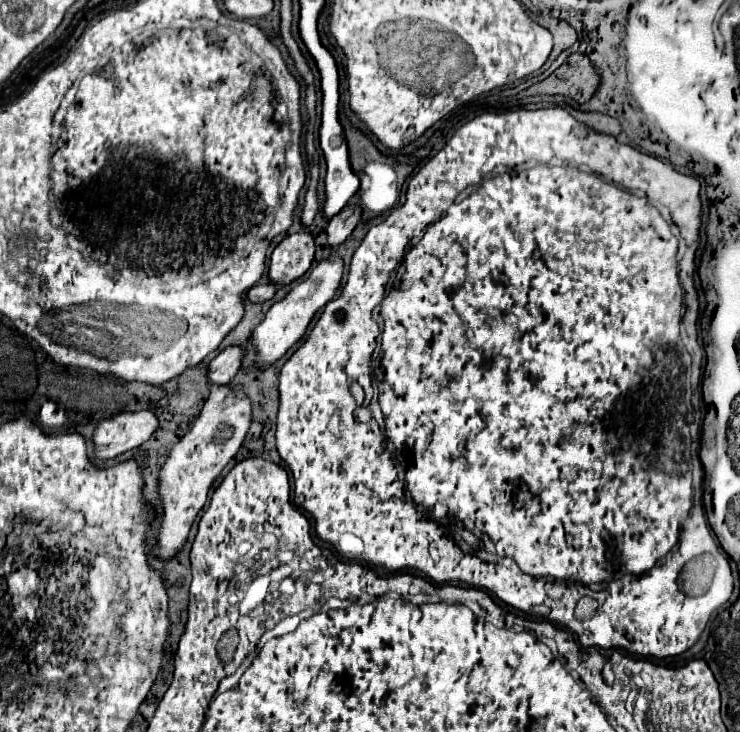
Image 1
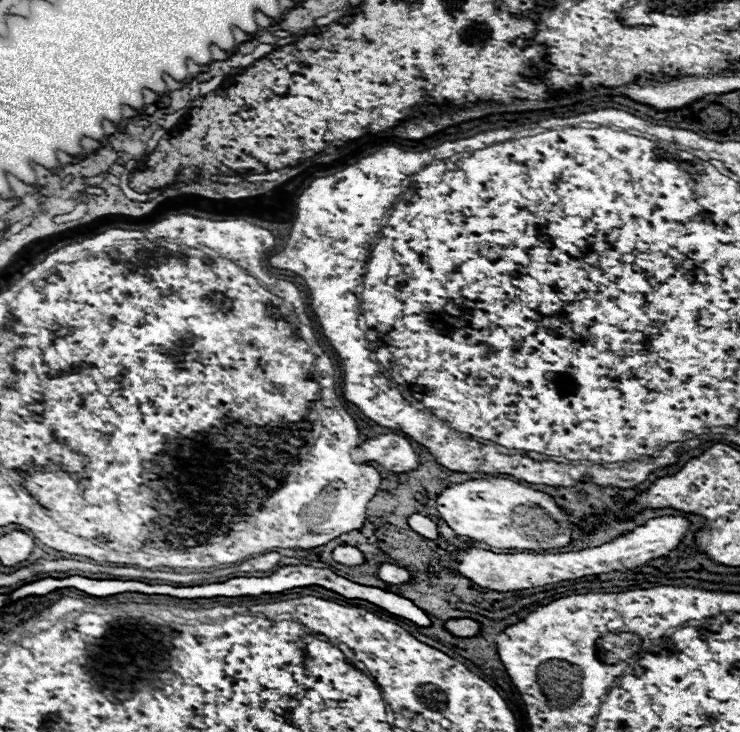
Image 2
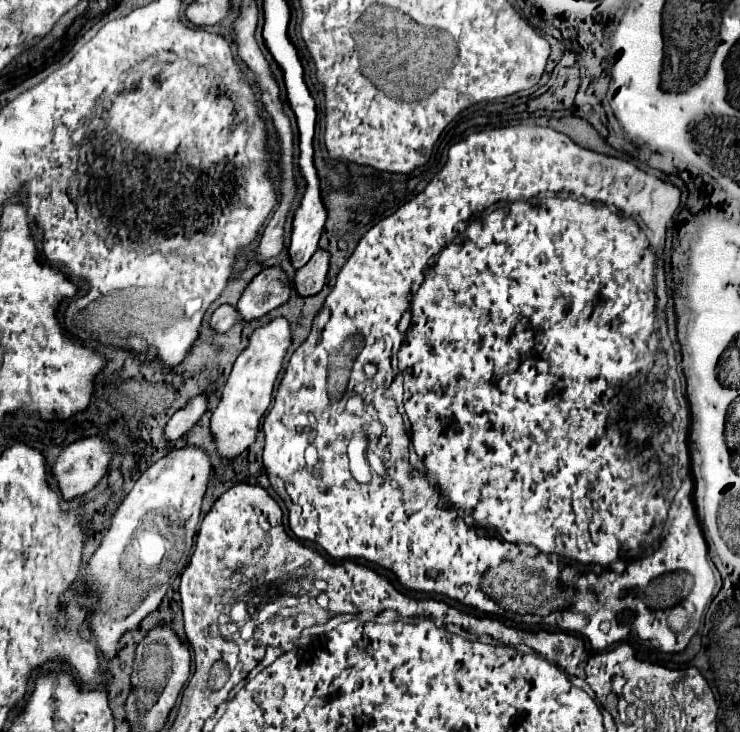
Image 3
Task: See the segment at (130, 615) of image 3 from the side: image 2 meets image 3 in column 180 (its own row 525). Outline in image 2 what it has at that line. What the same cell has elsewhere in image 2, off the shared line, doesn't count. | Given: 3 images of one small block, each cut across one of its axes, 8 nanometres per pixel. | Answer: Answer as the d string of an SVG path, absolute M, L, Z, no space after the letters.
M506 478L452 484L436 498L436 510L456 534L486 542L494 548L560 548L570 542L570 532L574 528L572 518L564 514L544 492L526 488Z

